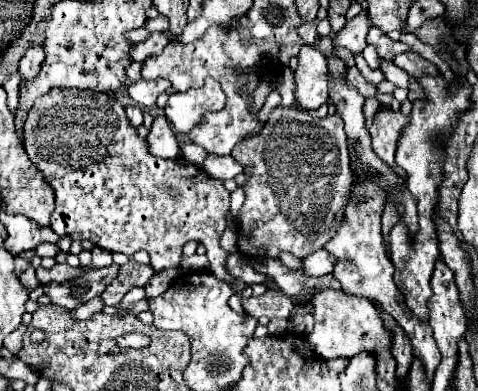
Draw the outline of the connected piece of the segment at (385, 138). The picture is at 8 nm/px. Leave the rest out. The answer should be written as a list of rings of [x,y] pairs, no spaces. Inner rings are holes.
[[[381,108],[373,124],[369,128],[371,140],[373,140],[373,152],[391,168],[399,168],[395,162],[395,150],[397,150],[397,140],[401,134],[401,128],[409,122],[407,116],[403,116],[401,110],[393,108]]]

